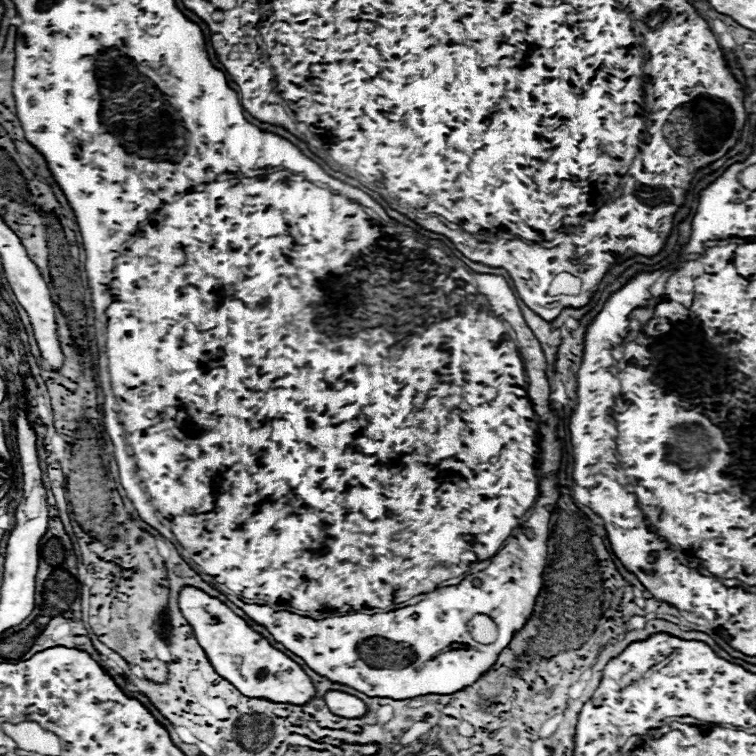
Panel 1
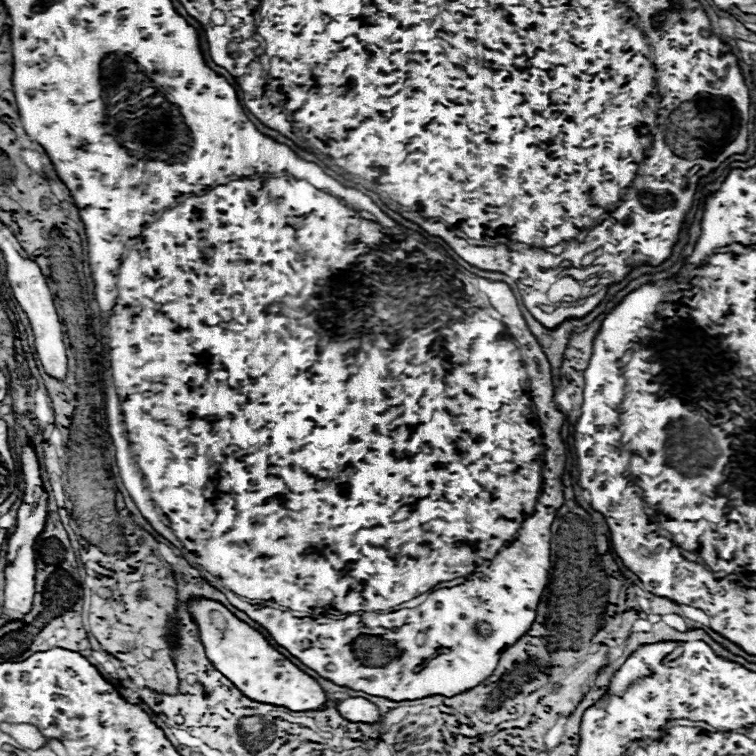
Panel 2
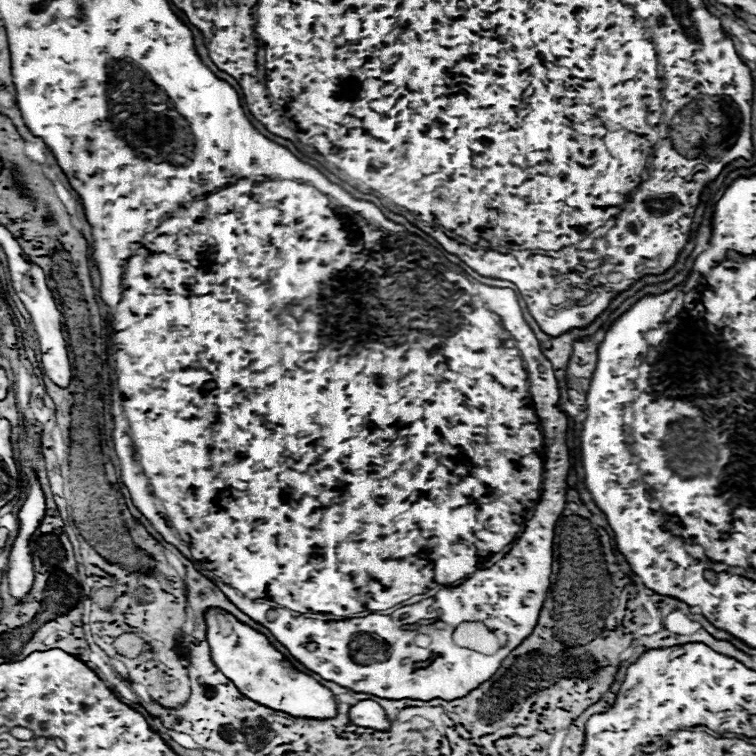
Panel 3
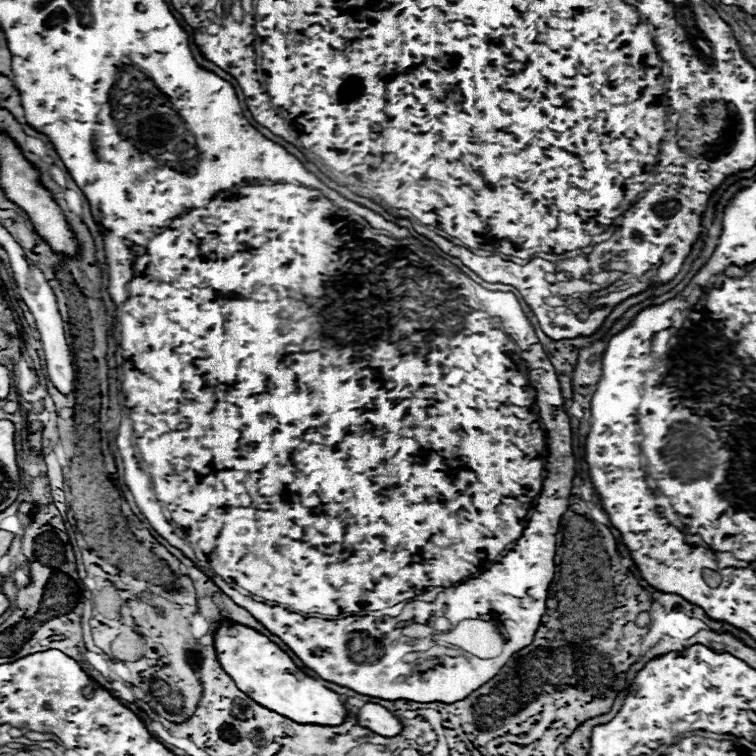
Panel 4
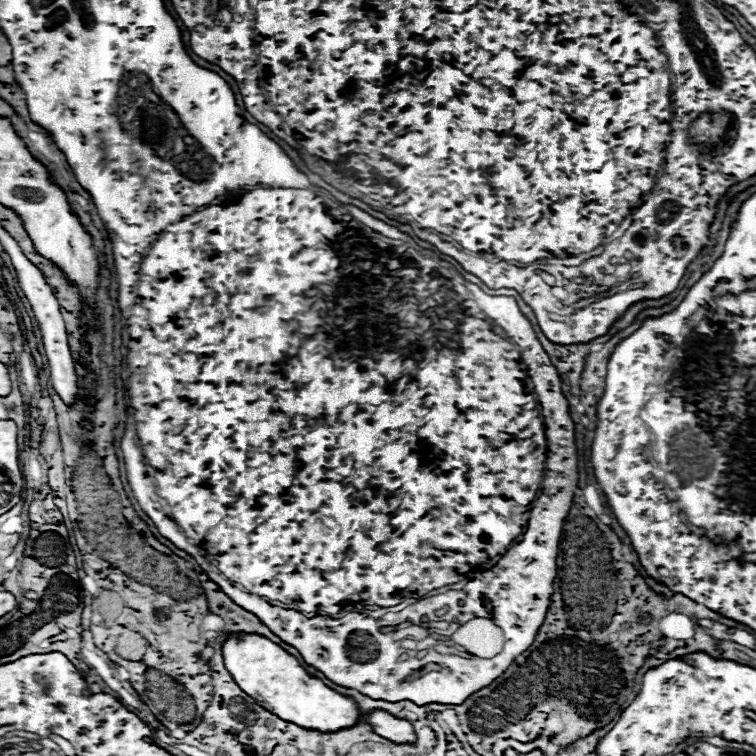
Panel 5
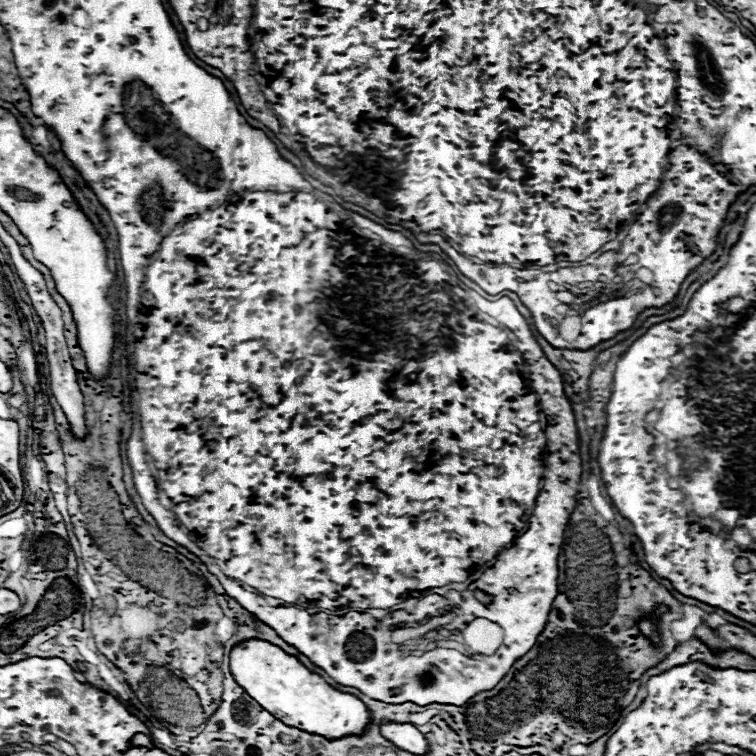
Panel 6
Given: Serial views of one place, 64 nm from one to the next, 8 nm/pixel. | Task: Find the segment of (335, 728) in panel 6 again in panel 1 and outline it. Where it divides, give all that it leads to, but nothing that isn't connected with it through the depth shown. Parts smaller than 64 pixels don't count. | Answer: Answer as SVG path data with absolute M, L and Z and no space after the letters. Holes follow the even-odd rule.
M184 588L178 598L178 606L194 628L196 640L212 662L214 670L232 682L248 698L264 698L270 702L304 706L316 698L316 688L304 670L292 662L284 652L272 648L264 636L254 632L246 620L236 616L224 602L208 596L198 588Z

